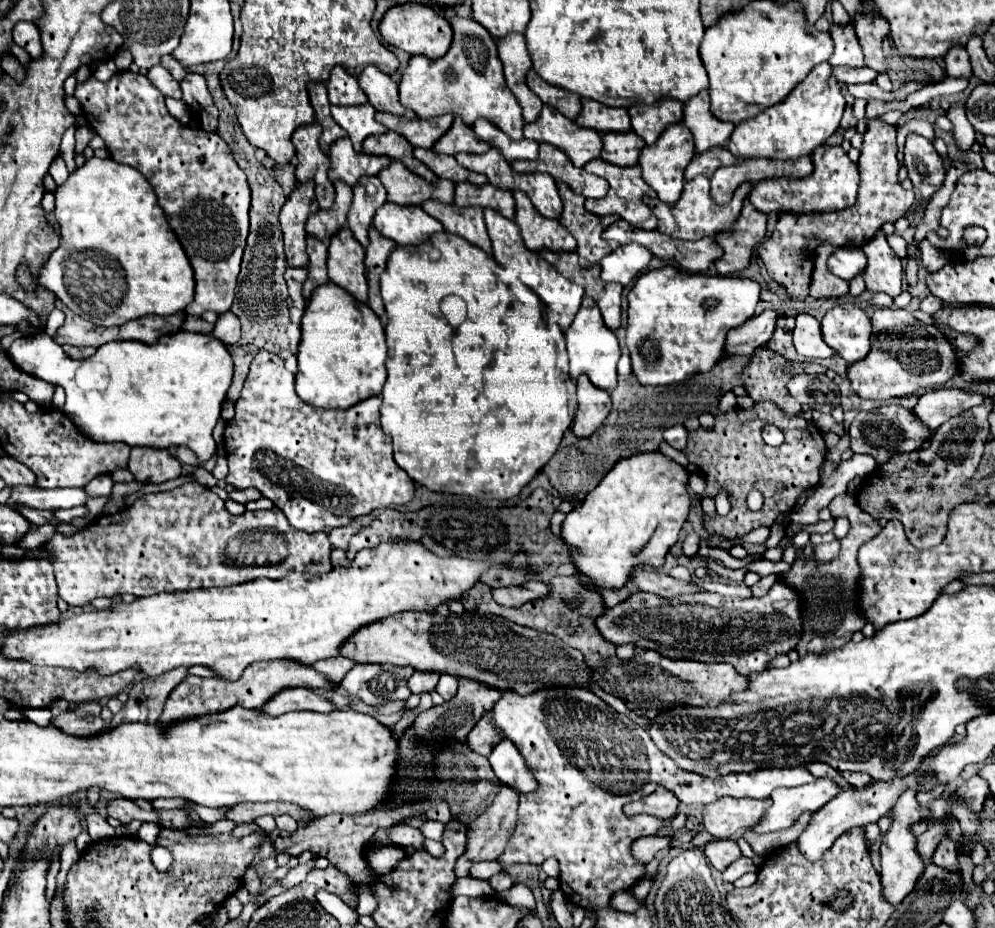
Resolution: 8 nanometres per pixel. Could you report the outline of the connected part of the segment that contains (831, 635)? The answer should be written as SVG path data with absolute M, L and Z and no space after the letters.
M842 494L842 496L834 498L828 508L833 517L848 518L852 524L848 536L842 538L840 558L834 558L834 560L824 562L824 564L814 562L812 544L808 544L804 548L804 556L800 560L796 560L788 572L780 574L780 578L786 584L802 590L802 594L806 598L804 634L802 634L802 642L798 644L800 656L804 656L808 650L818 652L818 654L824 654L828 650L836 650L836 648L848 644L852 640L852 636L856 632L860 632L864 626L864 618L856 610L856 582L858 582L858 574L860 574L860 568L856 562L856 552L864 542L868 542L870 538L874 538L880 532L880 526L870 514L860 510L854 496Z

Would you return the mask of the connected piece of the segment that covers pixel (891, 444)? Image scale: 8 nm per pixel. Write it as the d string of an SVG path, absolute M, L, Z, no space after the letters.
M886 404L868 412L860 412L854 422L848 428L850 440L852 440L852 450L854 452L862 452L862 454L870 454L878 466L882 466L884 462L888 462L890 458L894 458L896 454L906 454L906 452L916 452L920 450L920 446L928 444L928 438L934 434L932 430L928 430L928 426L924 426L914 410L908 410L904 406L898 404Z

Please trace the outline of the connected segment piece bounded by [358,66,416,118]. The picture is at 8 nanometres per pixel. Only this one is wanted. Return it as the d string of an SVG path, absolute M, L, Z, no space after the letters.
M368 66L360 76L358 84L368 96L368 102L374 106L376 112L388 112L394 116L404 116L404 118L414 118L416 114L408 108L404 108L398 102L398 84L380 72L376 66Z

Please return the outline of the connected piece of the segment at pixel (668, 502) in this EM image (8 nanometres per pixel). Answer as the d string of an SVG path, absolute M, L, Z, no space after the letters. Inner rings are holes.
M638 452L628 458L620 458L600 484L586 494L580 508L572 510L562 524L562 538L574 550L574 560L580 574L586 574L594 580L594 586L600 588L622 588L628 582L628 576L634 566L654 566L664 564L666 552L678 540L680 528L688 518L692 496L688 492L690 472L668 458L662 452Z

